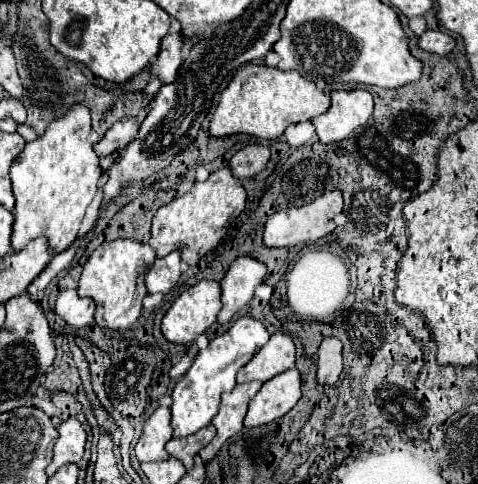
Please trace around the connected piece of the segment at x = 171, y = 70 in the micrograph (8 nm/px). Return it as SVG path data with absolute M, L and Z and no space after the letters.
M167 34L161 40L161 50L151 66L151 76L159 78L161 84L175 82L177 70L181 66L181 44L183 44L181 34Z

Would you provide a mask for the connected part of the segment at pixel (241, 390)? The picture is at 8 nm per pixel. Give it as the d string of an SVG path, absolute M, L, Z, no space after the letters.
M245 382L245 384L237 384L233 388L233 392L227 392L221 396L221 408L219 414L213 420L213 426L217 428L217 436L211 440L211 444L207 444L199 456L209 462L223 444L227 444L233 436L241 434L243 430L243 418L247 414L247 404L251 402L251 398L259 392L261 382Z

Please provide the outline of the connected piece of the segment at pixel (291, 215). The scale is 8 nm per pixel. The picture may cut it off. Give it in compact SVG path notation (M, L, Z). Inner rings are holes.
M333 190L333 192L325 192L323 196L319 196L317 200L313 200L311 204L305 204L301 208L287 208L287 210L275 212L269 216L269 220L265 224L263 242L265 242L265 246L275 246L275 248L291 248L295 244L315 242L315 240L323 238L325 234L331 234L337 228L333 218L337 214L341 214L341 210L343 210L343 194L339 190Z

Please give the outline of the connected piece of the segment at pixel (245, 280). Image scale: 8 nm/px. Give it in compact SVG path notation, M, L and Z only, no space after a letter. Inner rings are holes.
M237 258L225 278L221 280L221 302L223 310L217 316L221 326L229 324L233 316L245 308L255 294L255 288L265 280L267 266L253 258Z

